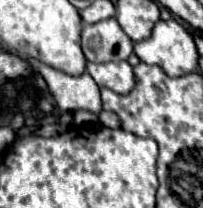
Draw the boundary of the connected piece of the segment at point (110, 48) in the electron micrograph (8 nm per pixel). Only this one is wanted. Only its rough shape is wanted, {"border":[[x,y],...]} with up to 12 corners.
{"border":[[115,18],[85,24],[83,54],[89,62],[127,60],[133,42]]}

